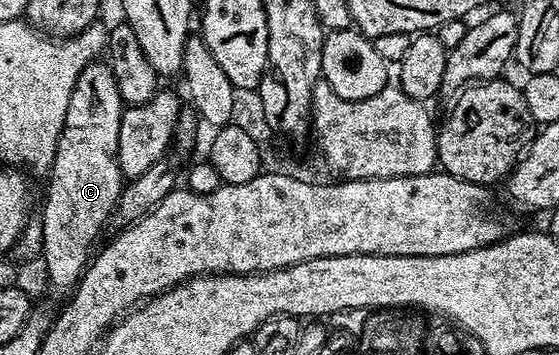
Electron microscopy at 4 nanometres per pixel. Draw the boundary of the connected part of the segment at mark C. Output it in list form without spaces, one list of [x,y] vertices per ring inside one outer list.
[[[106,62],[87,64],[81,77],[77,77],[77,85],[73,85],[69,109],[65,109],[65,125],[45,179],[47,200],[41,216],[41,260],[47,266],[48,281],[64,293],[70,292],[86,271],[100,242],[99,234],[114,216],[115,204],[125,186],[123,170],[117,161],[117,129],[121,129],[124,110],[117,81],[113,81]]]

